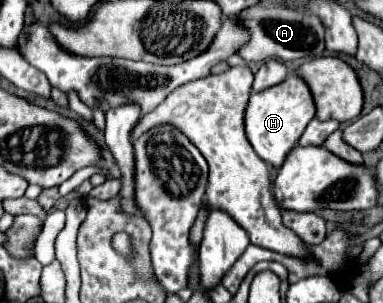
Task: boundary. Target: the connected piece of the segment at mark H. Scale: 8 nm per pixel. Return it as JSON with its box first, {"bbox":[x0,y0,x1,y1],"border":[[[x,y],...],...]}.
{"bbox":[244,76,316,168],"border":[[[288,76],[282,84],[272,86],[264,92],[254,92],[250,96],[246,116],[244,116],[246,136],[252,148],[256,150],[256,154],[266,164],[270,164],[272,168],[280,168],[288,152],[296,146],[298,138],[302,136],[306,124],[314,118],[314,114],[316,114],[316,108],[308,86],[300,78]]]}

